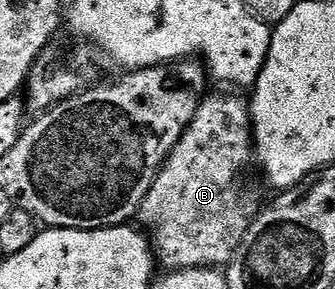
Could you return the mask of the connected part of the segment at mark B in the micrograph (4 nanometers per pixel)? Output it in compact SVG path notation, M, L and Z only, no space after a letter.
M211 96L200 100L193 123L159 168L137 214L138 224L149 234L156 262L167 271L226 267L257 212L254 199L245 190L235 189L243 168L253 161L248 102Z

